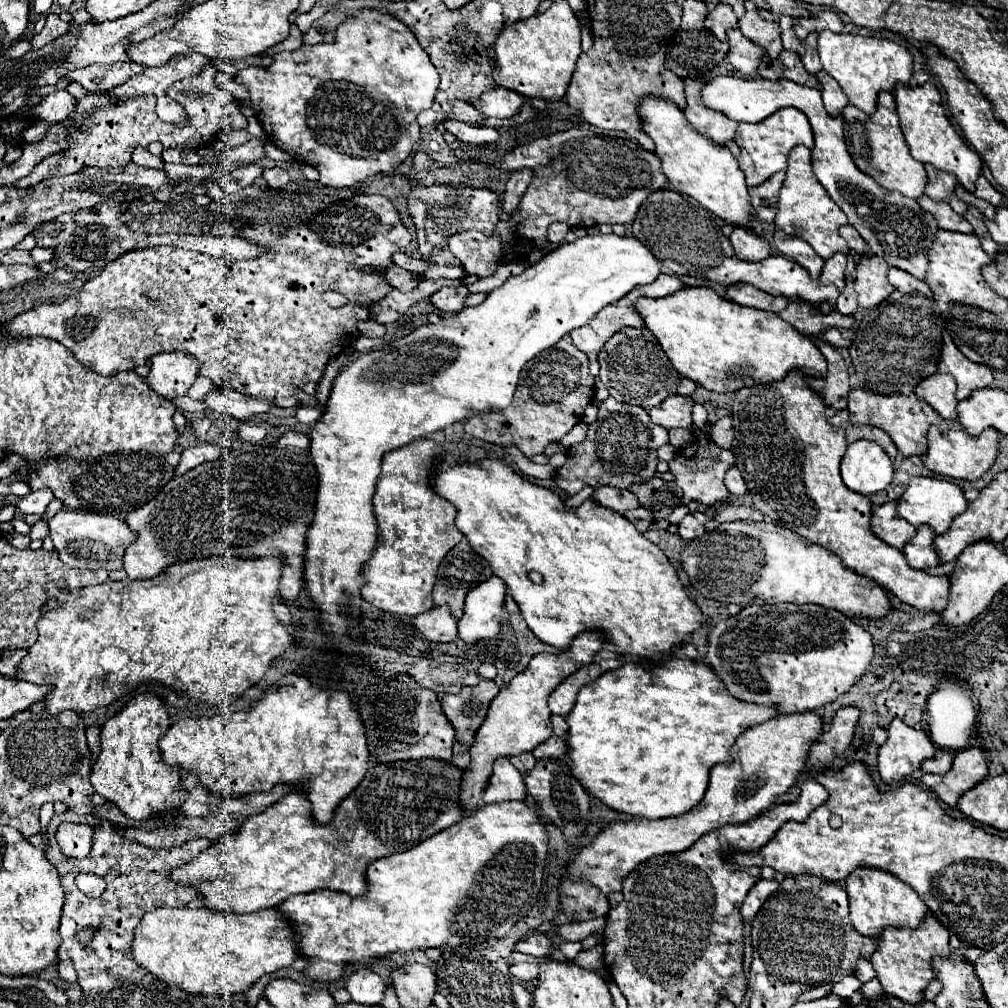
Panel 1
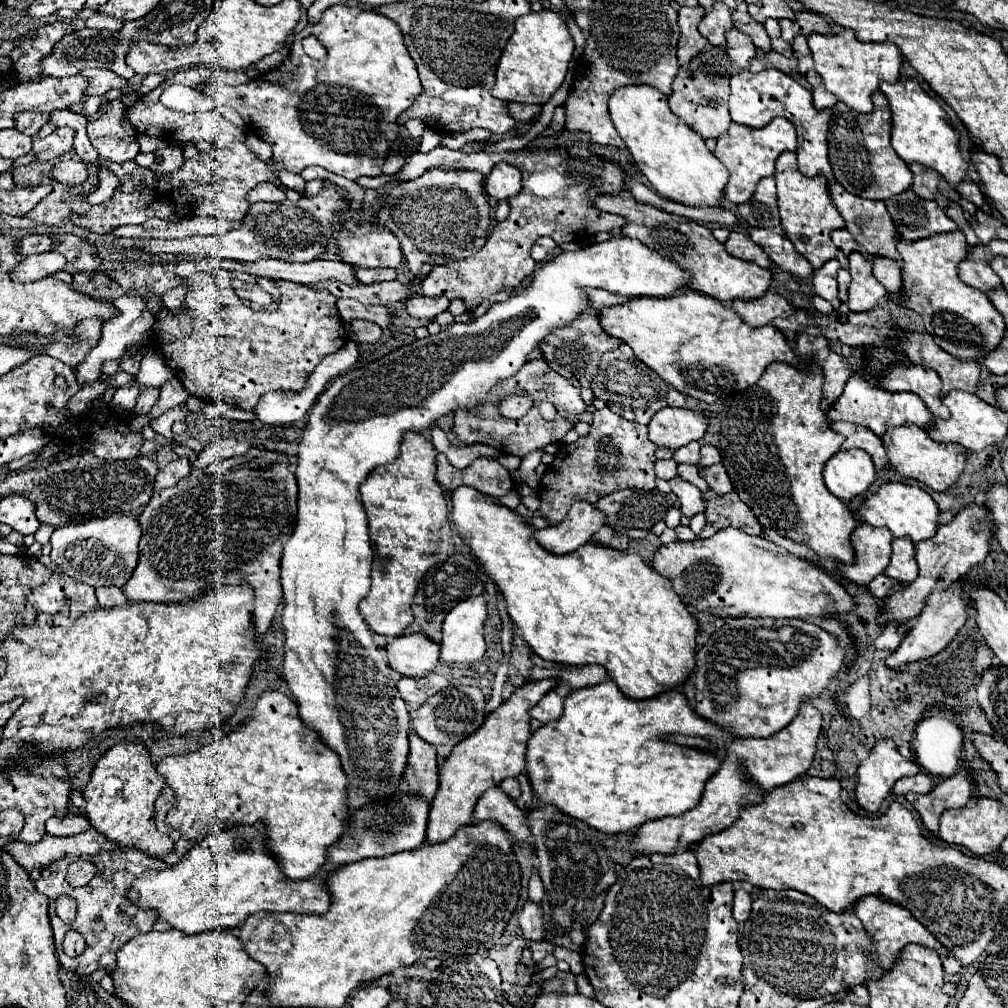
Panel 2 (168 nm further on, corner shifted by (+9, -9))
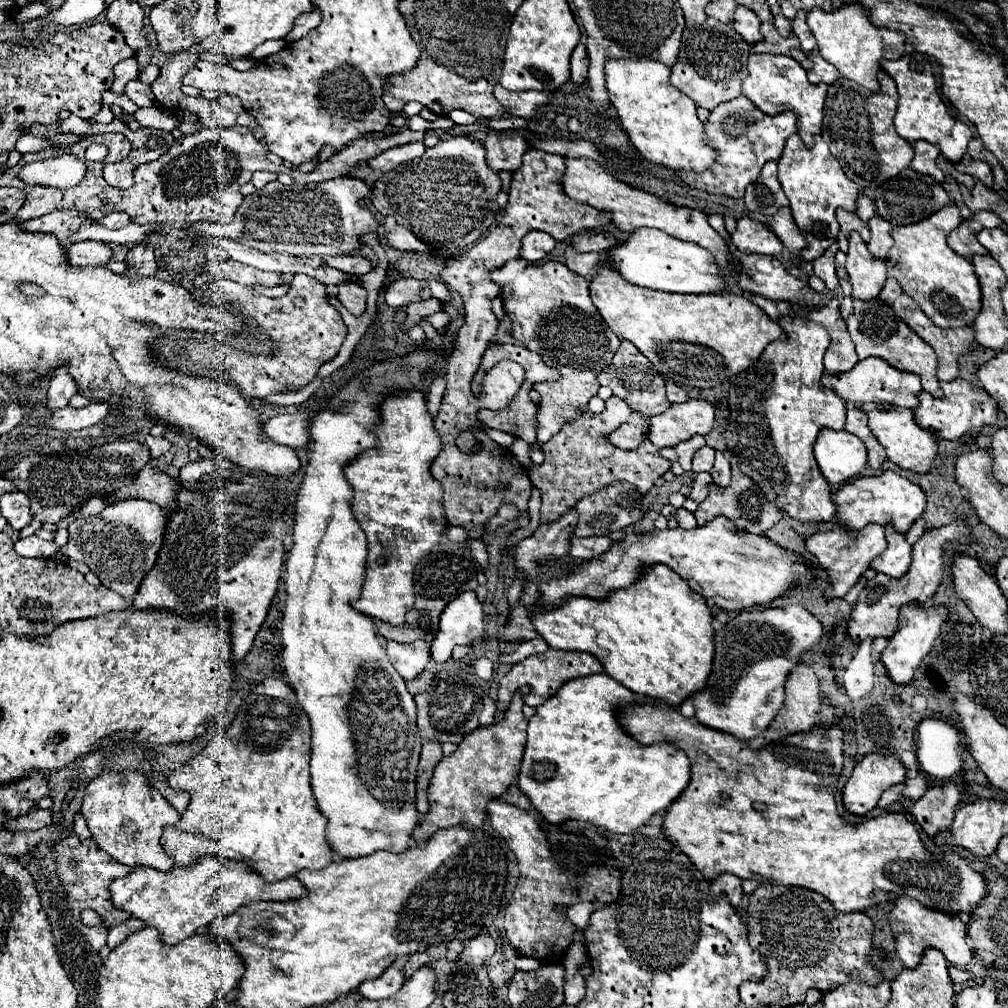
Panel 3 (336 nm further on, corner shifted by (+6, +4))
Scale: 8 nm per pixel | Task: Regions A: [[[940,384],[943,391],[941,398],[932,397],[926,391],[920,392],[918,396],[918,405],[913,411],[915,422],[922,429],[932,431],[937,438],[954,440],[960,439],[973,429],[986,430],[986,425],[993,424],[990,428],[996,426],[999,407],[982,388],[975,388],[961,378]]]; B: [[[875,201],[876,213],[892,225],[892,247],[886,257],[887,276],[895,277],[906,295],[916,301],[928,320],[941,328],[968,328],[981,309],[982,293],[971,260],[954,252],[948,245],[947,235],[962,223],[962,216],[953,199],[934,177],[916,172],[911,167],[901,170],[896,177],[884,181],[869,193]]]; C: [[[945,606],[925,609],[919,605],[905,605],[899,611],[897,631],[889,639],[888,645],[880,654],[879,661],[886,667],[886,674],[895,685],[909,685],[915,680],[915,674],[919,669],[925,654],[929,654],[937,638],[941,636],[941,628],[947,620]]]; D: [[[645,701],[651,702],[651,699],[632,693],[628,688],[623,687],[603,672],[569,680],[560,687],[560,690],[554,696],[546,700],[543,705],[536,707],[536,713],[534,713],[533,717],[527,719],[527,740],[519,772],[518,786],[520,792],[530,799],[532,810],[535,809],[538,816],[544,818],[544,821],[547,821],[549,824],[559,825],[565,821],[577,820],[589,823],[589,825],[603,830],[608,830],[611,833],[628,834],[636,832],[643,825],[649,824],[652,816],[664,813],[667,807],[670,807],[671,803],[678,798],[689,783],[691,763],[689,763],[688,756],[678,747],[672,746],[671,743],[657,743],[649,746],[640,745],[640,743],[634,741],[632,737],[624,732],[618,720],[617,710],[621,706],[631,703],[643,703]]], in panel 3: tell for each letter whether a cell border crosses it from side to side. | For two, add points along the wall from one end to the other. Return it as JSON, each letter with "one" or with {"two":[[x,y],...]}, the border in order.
{"A":"one","B":{"two":[[952,204],[946,204],[930,216],[917,222],[892,226]]},"C":"one","D":"one"}

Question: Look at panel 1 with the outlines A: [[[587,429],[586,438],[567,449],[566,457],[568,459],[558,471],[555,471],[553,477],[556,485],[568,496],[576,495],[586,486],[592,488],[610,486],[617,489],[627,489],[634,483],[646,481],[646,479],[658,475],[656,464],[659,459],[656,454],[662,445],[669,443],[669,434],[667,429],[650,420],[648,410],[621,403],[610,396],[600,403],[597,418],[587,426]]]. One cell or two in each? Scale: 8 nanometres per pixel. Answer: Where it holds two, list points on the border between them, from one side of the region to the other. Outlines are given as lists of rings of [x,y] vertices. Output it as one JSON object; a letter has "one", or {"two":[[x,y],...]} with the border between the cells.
{"A":"one"}

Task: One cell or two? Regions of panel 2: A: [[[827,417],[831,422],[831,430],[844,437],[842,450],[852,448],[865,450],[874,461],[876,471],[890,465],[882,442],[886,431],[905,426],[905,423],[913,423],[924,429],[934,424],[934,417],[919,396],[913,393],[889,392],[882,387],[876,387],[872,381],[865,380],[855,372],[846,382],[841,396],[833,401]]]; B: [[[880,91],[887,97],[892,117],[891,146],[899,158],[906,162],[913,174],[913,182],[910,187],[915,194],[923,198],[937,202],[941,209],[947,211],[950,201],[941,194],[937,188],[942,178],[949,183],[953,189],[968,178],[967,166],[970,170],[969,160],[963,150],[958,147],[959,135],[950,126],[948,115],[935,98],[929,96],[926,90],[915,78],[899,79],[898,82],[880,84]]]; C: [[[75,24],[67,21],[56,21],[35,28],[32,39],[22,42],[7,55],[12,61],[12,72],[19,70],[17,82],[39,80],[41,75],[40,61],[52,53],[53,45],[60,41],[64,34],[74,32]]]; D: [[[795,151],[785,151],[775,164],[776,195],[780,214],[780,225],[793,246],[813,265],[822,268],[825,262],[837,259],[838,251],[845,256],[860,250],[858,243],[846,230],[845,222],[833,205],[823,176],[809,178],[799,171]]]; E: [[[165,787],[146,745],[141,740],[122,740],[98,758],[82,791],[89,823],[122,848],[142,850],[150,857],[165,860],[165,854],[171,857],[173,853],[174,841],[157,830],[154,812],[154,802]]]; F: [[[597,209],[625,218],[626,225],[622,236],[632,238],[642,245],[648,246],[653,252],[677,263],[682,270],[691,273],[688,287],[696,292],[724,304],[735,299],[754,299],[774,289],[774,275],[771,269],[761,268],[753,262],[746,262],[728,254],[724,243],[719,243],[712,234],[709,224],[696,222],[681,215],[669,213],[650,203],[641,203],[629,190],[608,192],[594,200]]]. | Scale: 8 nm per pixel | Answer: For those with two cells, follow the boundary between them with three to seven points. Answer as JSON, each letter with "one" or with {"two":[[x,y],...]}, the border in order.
{"A":{"two":[[831,422],[849,421],[863,425],[881,439]]},"B":{"two":[[909,165],[913,162],[920,163],[934,169],[942,177]]},"C":"one","D":{"two":[[843,227],[837,228],[831,233],[831,241],[838,250]]},"E":"one","F":"one"}

